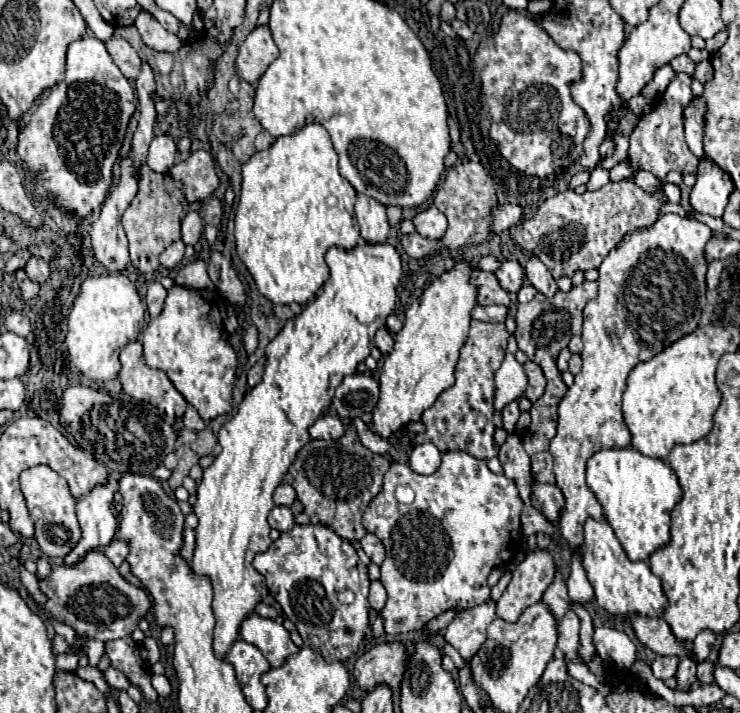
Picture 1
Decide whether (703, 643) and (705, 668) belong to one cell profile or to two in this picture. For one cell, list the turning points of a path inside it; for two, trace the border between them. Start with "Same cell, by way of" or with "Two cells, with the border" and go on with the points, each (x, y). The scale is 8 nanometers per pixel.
Two cells, with the border (697, 663), (702, 663), (704, 660), (708, 659), (708, 656), (712, 651), (713, 645), (715, 644), (715, 639), (717, 638), (717, 635)

